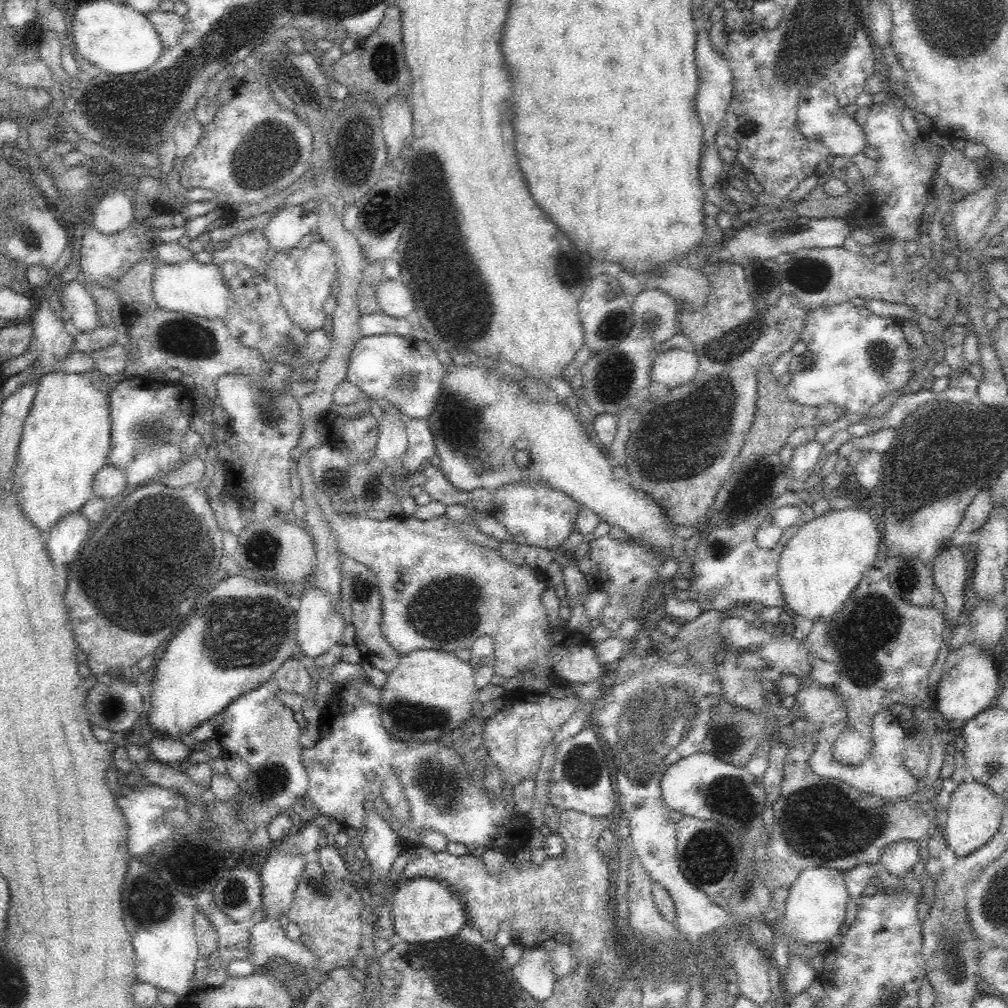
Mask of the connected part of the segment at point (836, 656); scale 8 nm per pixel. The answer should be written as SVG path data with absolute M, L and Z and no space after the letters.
M870 566L865 574L850 595L850 600L846 600L844 608L836 614L836 618L822 624L814 624L814 630L808 634L805 643L812 659L832 662L839 672L839 680L834 686L844 699L848 717L848 726L840 732L839 738L833 744L833 758L840 765L858 765L871 756L873 742L870 727L880 710L896 704L915 707L926 700L930 691L928 676L944 642L943 612L934 608L932 603L916 606L902 600L891 588L887 576L882 570L876 570L875 566Z

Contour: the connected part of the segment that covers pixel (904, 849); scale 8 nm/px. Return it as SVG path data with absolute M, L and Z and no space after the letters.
M899 840L884 847L878 862L884 874L901 877L910 872L914 864L920 861L919 844L920 842L915 840Z

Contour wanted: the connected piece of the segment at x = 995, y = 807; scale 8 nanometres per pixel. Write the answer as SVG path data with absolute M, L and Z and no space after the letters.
M970 778L956 787L946 808L947 818L943 833L948 846L948 858L963 857L984 846L998 832L1004 814L1004 804L1002 796L998 796L985 784Z

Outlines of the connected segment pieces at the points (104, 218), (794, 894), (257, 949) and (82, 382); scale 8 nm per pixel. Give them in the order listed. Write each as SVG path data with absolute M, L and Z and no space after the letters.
M110 189L86 223L102 234L114 234L136 222L134 210L130 196L124 195L121 190Z
M804 868L788 888L782 920L776 928L778 939L788 938L802 944L822 944L832 940L845 922L846 902L849 897L844 871L833 868Z
M264 919L252 924L249 931L249 959L255 966L267 965L275 958L286 958L290 967L300 965L306 970L317 968L315 954L288 939L278 919Z
M89 372L46 373L37 382L37 391L32 408L23 425L23 434L17 452L11 491L18 501L24 516L44 535L64 516L74 514L89 501L94 476L108 464L111 442L111 418L109 394L93 380Z

